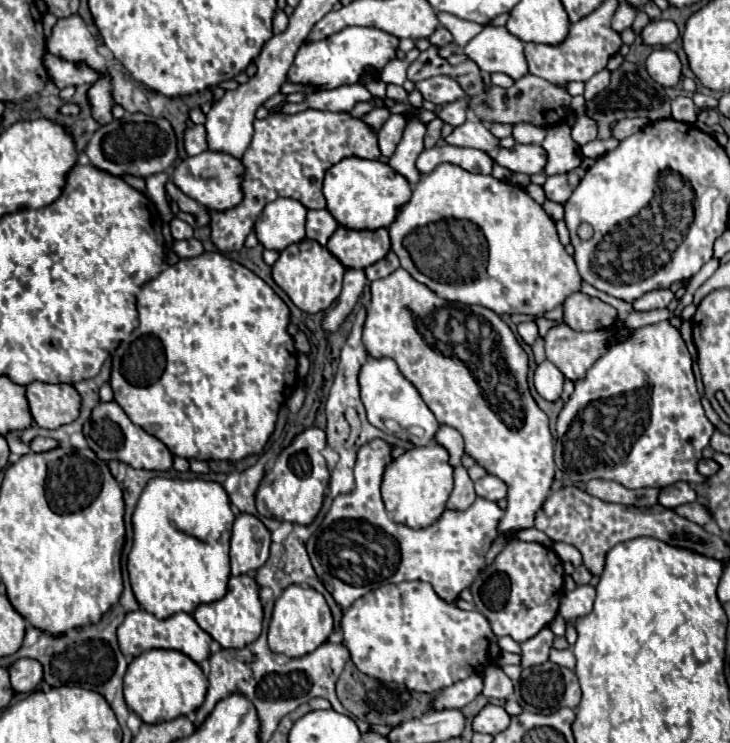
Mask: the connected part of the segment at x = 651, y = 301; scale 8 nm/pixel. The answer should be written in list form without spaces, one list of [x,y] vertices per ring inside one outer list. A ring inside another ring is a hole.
[[[661,289],[661,291],[651,291],[639,297],[639,301],[633,303],[635,311],[653,311],[653,309],[665,309],[673,301],[673,291],[671,289]]]

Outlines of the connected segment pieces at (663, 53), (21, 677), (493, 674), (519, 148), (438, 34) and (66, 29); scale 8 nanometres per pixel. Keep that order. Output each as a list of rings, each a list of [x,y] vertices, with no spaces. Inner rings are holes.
[[[653,49],[645,65],[651,79],[663,87],[675,87],[681,81],[679,57],[669,49]]]
[[[19,659],[9,667],[9,679],[15,693],[31,693],[43,679],[43,667],[35,659]]]
[[[493,665],[491,669],[485,669],[483,673],[485,673],[485,687],[483,687],[485,697],[507,699],[509,695],[513,695],[513,683],[499,667]]]
[[[515,143],[511,149],[499,149],[495,163],[507,167],[509,171],[535,175],[541,173],[547,165],[547,153],[541,145],[521,145]]]
[[[439,25],[439,27],[431,33],[429,41],[431,41],[431,45],[439,45],[439,47],[443,47],[443,45],[447,45],[447,43],[453,41],[453,35],[451,35],[443,25]]]
[[[79,15],[59,19],[55,23],[53,33],[47,39],[47,51],[65,61],[85,63],[91,69],[99,71],[99,75],[105,75],[107,71],[105,59],[97,53],[95,39]]]

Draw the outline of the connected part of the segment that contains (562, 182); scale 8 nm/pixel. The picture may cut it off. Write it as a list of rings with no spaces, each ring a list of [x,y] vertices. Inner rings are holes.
[[[577,167],[577,169],[569,171],[569,173],[547,177],[547,181],[543,185],[547,199],[551,199],[555,203],[565,203],[571,197],[571,193],[573,193],[575,185],[579,183],[579,179],[583,177],[583,173],[585,171],[581,167]]]

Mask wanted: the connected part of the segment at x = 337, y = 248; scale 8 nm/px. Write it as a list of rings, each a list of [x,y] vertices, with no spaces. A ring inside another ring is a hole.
[[[339,227],[329,243],[327,249],[347,267],[347,269],[365,269],[379,259],[383,259],[389,249],[389,235],[387,229],[377,231],[355,231],[347,227]]]

